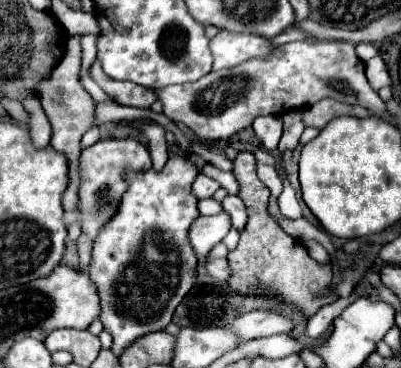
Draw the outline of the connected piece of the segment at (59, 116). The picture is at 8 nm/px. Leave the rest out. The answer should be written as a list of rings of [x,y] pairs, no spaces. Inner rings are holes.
[[[71,36],[65,45],[65,55],[63,55],[61,63],[55,67],[53,75],[49,75],[49,79],[39,85],[39,91],[37,91],[43,111],[51,123],[51,131],[53,131],[51,147],[69,157],[69,185],[62,198],[66,213],[75,213],[77,210],[81,173],[81,167],[79,167],[81,137],[87,129],[91,129],[95,125],[95,107],[97,107],[97,103],[93,101],[93,97],[85,91],[85,87],[81,83],[81,59],[83,59],[81,36]]]

